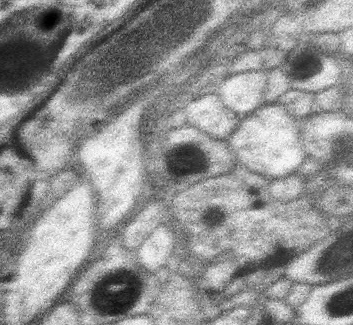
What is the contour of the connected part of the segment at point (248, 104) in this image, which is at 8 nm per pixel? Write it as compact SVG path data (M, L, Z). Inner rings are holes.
M263 71L239 73L235 77L227 77L221 83L219 95L229 109L233 109L241 119L245 119L249 113L265 105L263 99L265 85L267 85L267 73Z

